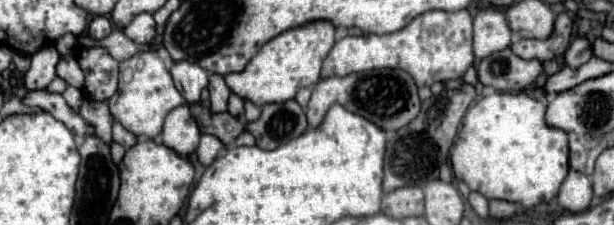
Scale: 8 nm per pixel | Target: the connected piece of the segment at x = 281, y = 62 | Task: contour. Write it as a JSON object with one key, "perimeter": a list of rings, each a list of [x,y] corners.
{"perimeter":[[[314,20],[304,26],[290,28],[278,34],[276,38],[268,40],[250,60],[244,72],[228,74],[226,84],[234,94],[238,94],[240,98],[248,98],[256,106],[292,100],[300,88],[314,86],[320,80],[322,62],[332,46],[334,46],[334,26],[328,20]]]}

